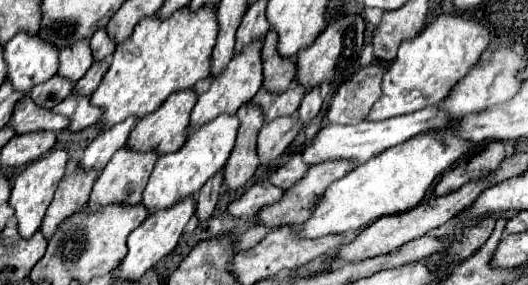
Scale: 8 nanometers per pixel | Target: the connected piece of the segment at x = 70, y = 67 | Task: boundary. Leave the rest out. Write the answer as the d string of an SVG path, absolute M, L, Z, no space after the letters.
M80 40L64 50L60 50L60 64L58 64L58 76L76 82L86 70L92 66L92 52L88 46L88 40Z

